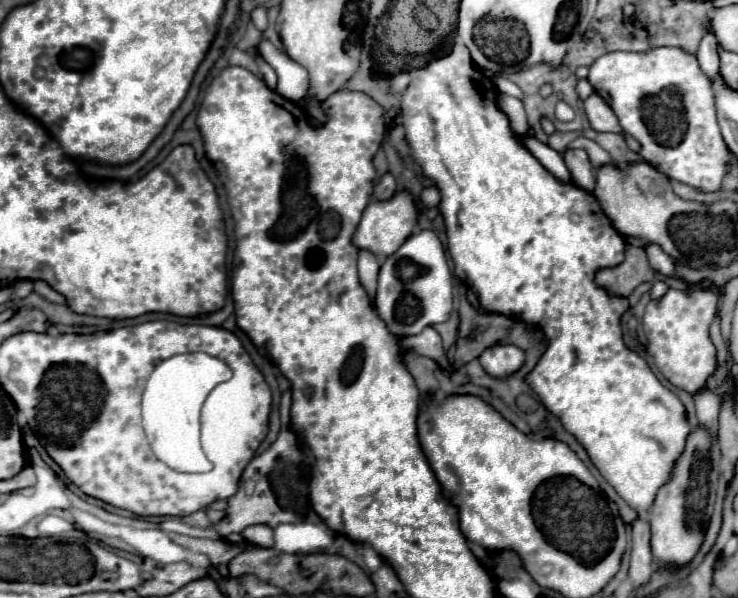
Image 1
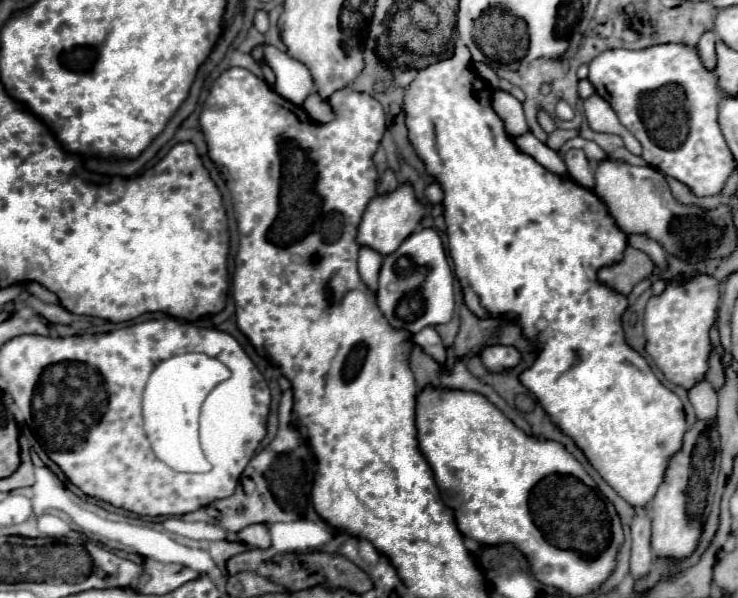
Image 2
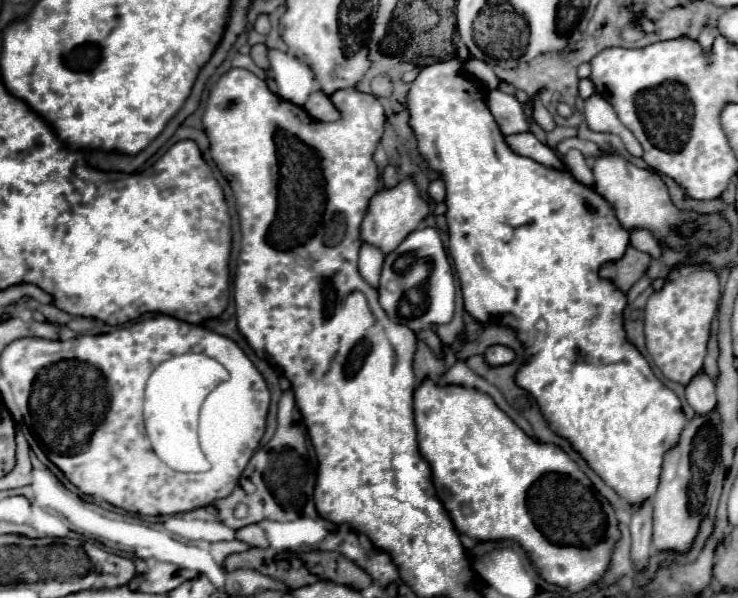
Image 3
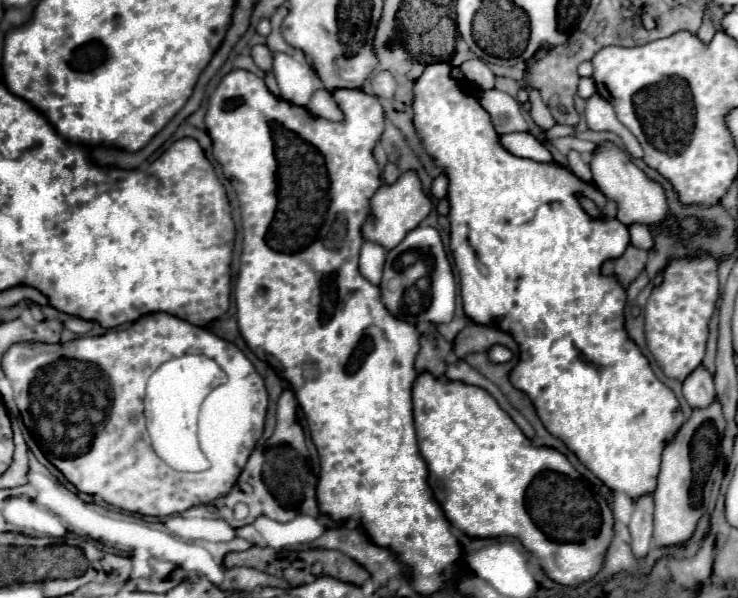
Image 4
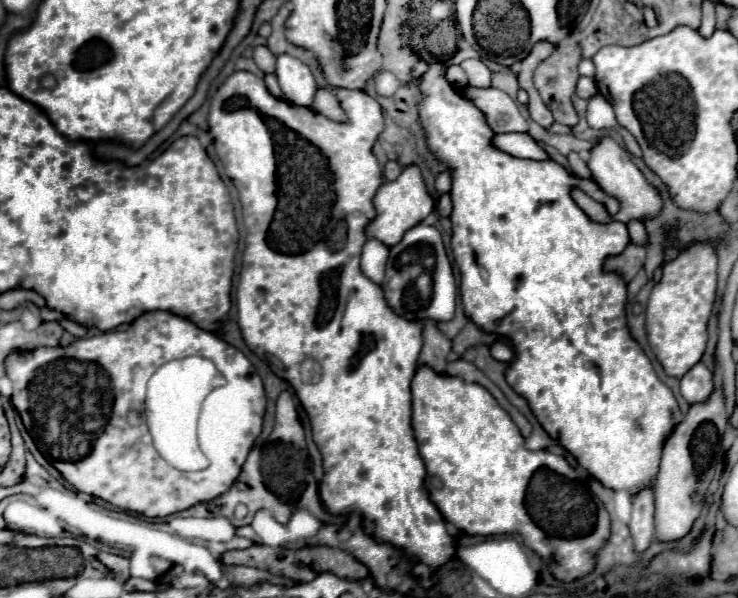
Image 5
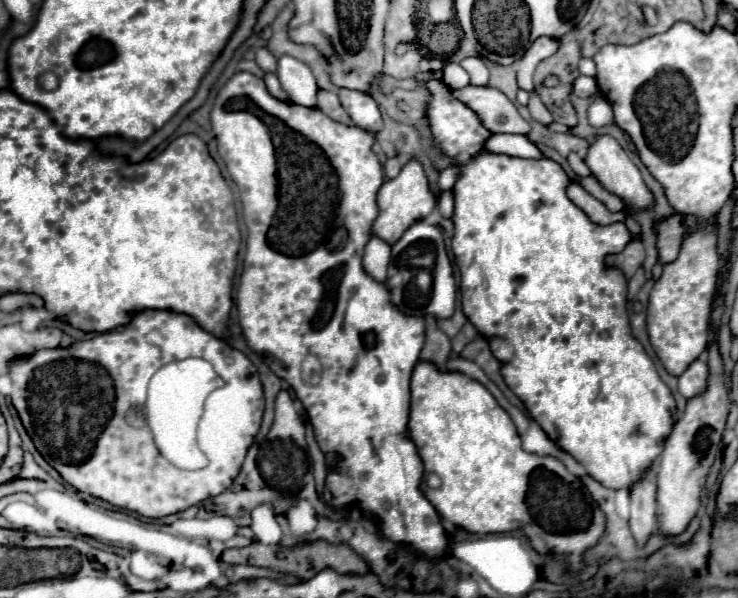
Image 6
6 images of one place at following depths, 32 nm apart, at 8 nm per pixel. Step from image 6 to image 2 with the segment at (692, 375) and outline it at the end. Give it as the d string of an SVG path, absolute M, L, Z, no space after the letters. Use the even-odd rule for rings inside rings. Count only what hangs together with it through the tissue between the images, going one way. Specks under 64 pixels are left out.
M706 380L698 382L698 384L688 392L688 396L690 396L690 402L692 402L694 410L696 410L696 418L698 418L698 420L706 420L706 422L716 420L718 396L716 396L714 388L712 388Z

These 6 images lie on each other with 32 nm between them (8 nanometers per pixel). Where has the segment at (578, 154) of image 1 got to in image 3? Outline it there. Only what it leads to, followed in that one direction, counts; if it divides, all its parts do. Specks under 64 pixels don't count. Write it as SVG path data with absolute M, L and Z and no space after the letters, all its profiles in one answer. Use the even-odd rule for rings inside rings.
M570 150L564 156L564 162L566 162L568 172L572 172L572 176L576 176L576 180L580 180L580 184L588 184L590 188L594 186L592 168L590 168L590 164L586 162L586 158L584 158L584 154L580 150Z

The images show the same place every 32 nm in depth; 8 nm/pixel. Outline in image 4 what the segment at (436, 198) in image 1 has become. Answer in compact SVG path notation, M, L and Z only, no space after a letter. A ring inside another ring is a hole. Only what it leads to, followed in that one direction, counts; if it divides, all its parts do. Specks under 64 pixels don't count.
M440 174L440 176L432 182L430 192L432 192L432 194L434 194L434 198L438 198L438 200L442 200L442 198L446 196L446 192L448 192L448 180L446 180L446 176L444 176L444 174Z

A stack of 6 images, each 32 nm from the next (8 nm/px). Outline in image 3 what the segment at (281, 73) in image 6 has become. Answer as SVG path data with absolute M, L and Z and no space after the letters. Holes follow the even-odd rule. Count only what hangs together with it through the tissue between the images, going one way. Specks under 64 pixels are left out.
M274 48L268 50L268 60L272 76L278 84L278 94L292 104L304 106L304 102L316 88L316 80L308 64L292 54Z

